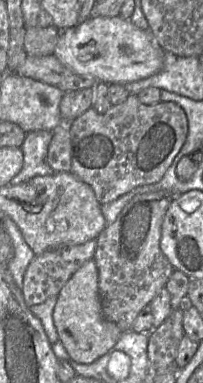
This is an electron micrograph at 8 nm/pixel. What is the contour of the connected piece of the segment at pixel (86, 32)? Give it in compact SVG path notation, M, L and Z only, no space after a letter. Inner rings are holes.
M91 16L74 27L60 30L53 55L66 67L106 84L125 85L158 73L163 67L164 49L150 30L136 27L121 16Z

